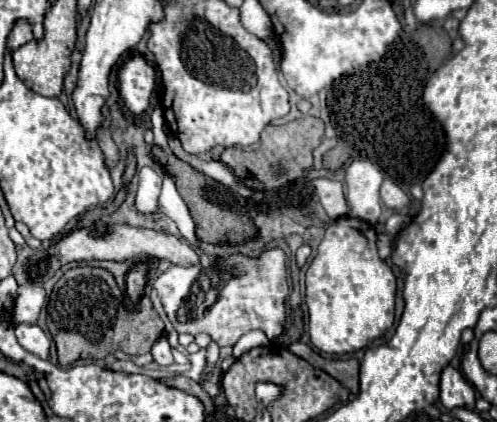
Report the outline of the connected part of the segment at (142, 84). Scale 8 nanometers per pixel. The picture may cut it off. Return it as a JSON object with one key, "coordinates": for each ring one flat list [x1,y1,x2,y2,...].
{"coordinates":[[131,57,119,69,119,93,125,101,125,107,139,115,149,107,149,97,155,87,155,69,141,57]]}

